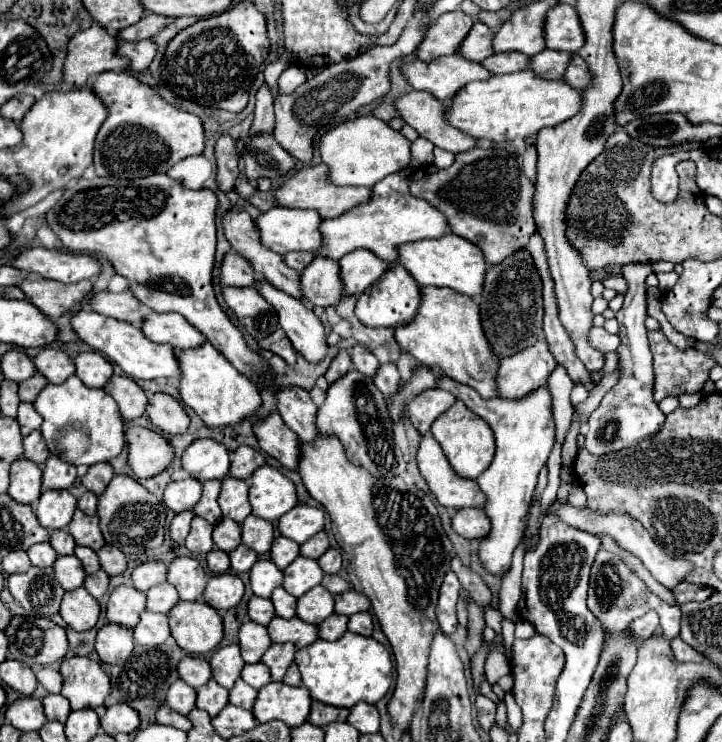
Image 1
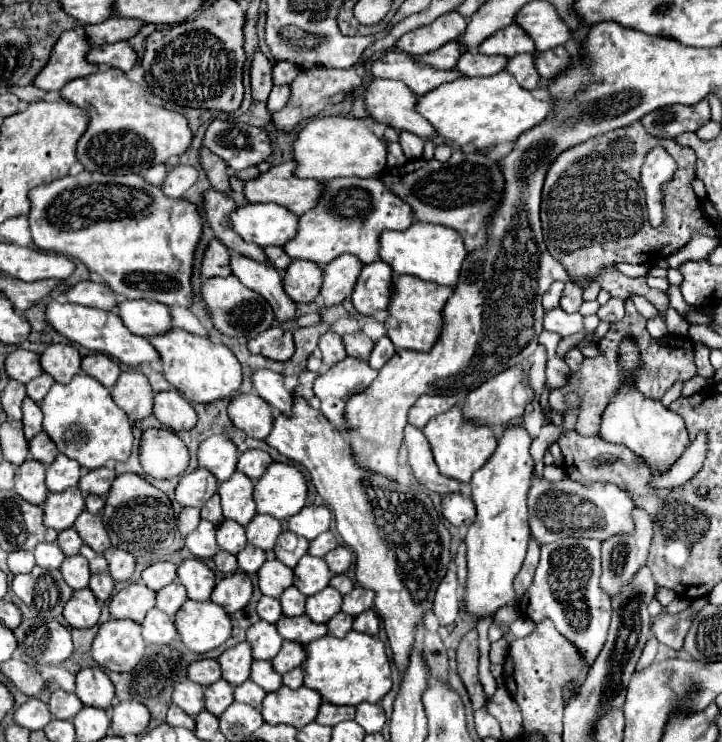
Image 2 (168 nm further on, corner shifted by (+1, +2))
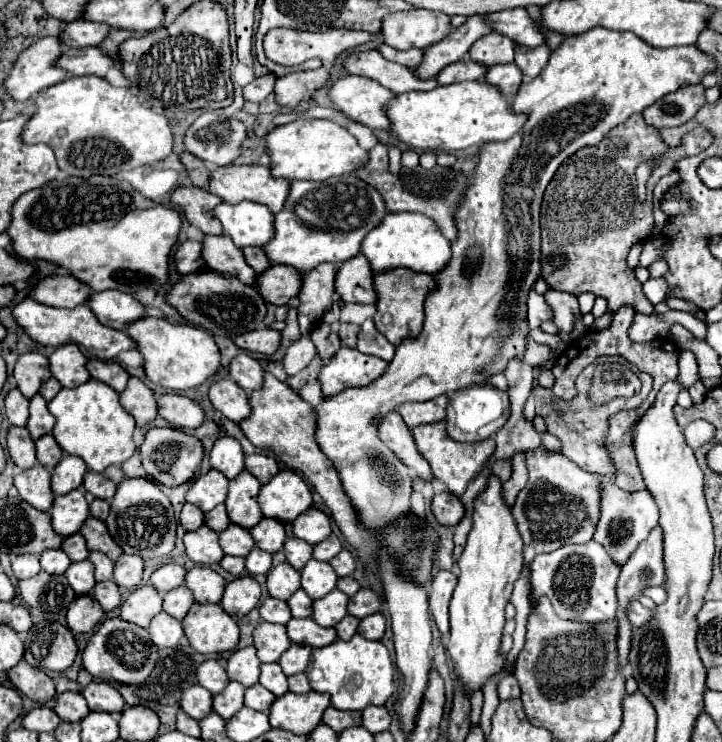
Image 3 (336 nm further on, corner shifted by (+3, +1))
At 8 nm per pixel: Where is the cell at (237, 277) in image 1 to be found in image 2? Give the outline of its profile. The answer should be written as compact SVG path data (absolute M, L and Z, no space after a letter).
M214 239L206 253L204 253L204 263L202 263L202 277L230 277L230 251L226 245L222 245L218 239Z

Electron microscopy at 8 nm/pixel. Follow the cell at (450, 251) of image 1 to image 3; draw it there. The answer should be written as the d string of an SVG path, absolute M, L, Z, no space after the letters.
M392 214L384 216L384 222L370 230L362 242L362 254L368 258L374 272L384 272L390 268L410 268L416 272L426 272L436 276L450 260L450 242L436 230L430 218L424 214Z

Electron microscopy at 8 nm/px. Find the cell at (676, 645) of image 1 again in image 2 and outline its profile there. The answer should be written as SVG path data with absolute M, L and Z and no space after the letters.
M696 599L695 602L684 609L678 615L662 613L652 619L652 633L658 637L660 643L668 645L674 651L680 651L684 645L684 639L692 624L692 617L696 611L704 606L704 599Z

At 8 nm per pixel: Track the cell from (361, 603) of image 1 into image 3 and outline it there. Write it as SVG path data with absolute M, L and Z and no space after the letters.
M372 588L358 590L356 596L352 596L350 602L348 602L348 614L356 616L360 620L366 618L366 616L370 616L370 614L374 614L374 612L380 612L382 608L384 608L384 600Z

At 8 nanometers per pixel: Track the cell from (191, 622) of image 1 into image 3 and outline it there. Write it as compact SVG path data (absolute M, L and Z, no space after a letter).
M194 604L182 620L190 646L200 654L220 654L234 650L240 638L238 624L220 604Z

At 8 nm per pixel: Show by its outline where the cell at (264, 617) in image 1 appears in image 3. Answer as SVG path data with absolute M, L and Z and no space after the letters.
M268 598L260 606L260 616L262 616L262 620L272 622L272 624L288 624L292 618L288 604L284 600L276 600L276 598Z

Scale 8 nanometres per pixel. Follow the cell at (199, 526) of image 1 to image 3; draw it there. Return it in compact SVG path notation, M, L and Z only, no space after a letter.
M200 526L200 530L186 532L184 536L186 554L196 564L218 564L224 558L224 552L218 544L218 534L210 526Z

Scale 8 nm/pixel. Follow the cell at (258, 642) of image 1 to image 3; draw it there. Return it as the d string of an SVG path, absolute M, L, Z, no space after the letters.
M260 622L254 630L254 646L258 650L260 662L278 662L282 652L290 648L290 638L286 634L286 626Z

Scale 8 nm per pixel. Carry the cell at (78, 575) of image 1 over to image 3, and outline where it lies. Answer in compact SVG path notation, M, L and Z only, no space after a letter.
M88 560L82 562L74 562L70 564L70 568L66 570L66 578L70 582L70 586L74 588L74 592L80 594L90 594L96 580L94 580L94 566Z

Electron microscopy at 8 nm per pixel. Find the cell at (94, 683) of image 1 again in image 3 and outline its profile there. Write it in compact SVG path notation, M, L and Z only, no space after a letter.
M90 682L82 696L86 698L90 710L96 712L110 712L110 714L120 714L126 706L122 694L108 682Z

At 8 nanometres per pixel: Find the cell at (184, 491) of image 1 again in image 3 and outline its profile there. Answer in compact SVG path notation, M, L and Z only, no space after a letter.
M210 470L208 474L204 474L192 482L192 486L186 494L186 502L192 502L202 512L210 512L212 508L216 508L218 504L222 504L226 500L228 484L230 484L230 480L224 478L224 474L220 474L218 470Z

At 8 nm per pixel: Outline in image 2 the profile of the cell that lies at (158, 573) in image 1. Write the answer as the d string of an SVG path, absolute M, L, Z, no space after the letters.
M160 561L142 571L142 583L146 587L150 587L152 591L158 591L172 581L176 581L176 565L174 563Z

